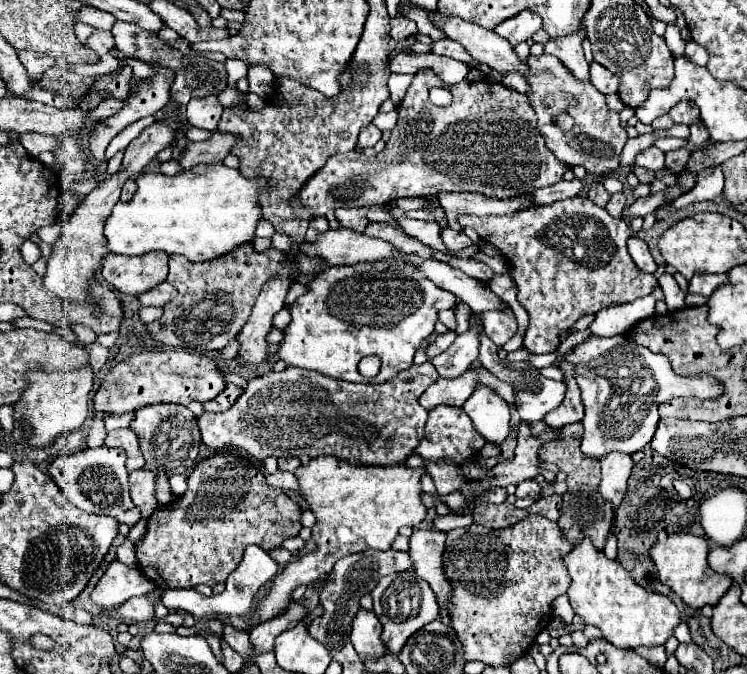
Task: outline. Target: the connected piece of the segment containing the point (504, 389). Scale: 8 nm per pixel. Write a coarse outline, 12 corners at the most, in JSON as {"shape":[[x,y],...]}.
{"shape":[[468,369],[456,379],[438,379],[420,397],[436,405],[462,407],[478,385],[514,405],[514,391],[488,369]]}

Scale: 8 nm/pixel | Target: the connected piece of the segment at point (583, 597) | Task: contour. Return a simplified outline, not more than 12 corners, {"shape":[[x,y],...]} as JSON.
{"shape":[[584,539],[568,597],[618,649],[666,645],[680,611]]}

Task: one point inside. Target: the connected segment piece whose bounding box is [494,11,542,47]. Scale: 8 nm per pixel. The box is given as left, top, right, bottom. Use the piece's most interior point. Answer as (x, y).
(523, 26)

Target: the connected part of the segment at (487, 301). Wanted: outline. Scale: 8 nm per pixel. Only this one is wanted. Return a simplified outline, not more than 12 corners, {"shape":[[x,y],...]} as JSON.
{"shape":[[410,257],[474,313],[506,309],[488,283],[436,259]]}

